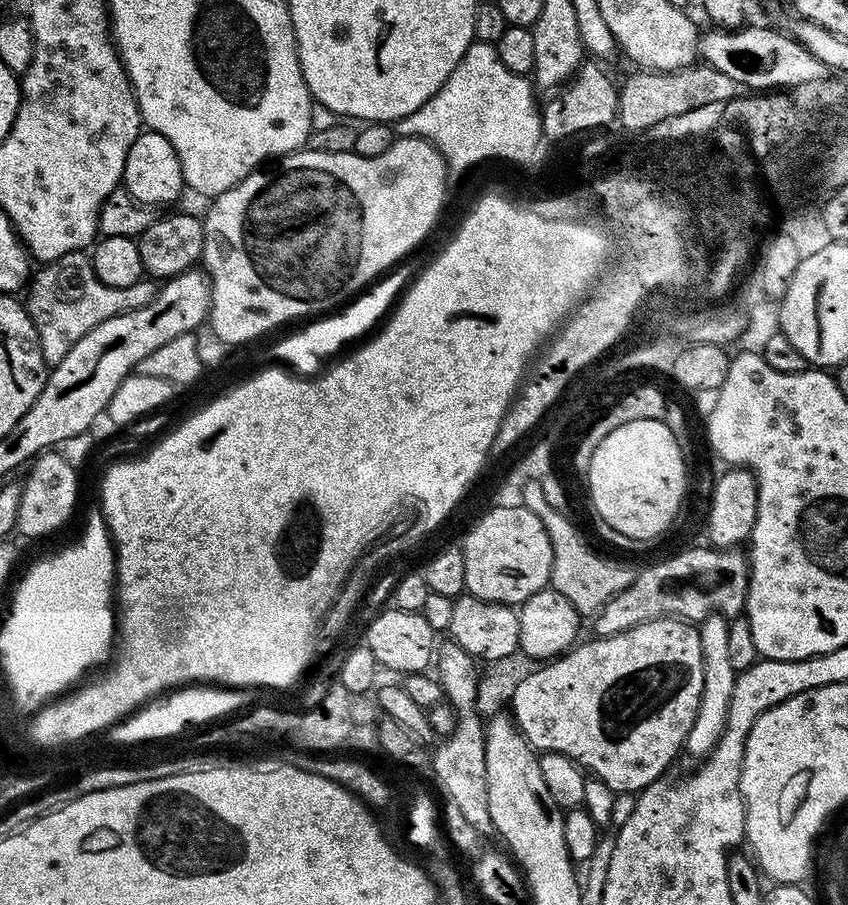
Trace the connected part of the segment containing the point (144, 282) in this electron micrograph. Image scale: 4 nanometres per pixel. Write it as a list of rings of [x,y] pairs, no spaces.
[[[83,251],[71,252],[60,260],[45,263],[41,267],[44,269],[37,276],[35,273],[34,279],[27,289],[29,292],[26,307],[34,326],[38,330],[38,342],[42,346],[42,358],[44,363],[49,366],[62,362],[62,358],[66,358],[66,354],[71,348],[94,326],[106,322],[106,318],[116,316],[120,312],[131,312],[134,308],[142,308],[156,298],[157,285],[152,285],[155,283],[148,278],[141,278],[134,286],[126,286],[125,288],[106,286],[101,280],[96,279],[96,271],[92,269],[92,261],[87,255],[84,255]]]

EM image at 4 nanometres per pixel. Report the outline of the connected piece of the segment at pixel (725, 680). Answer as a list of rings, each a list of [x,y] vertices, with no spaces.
[[[715,614],[708,617],[700,628],[700,641],[704,655],[704,677],[702,678],[702,698],[698,706],[698,714],[694,718],[694,726],[690,726],[690,734],[686,741],[687,751],[692,751],[699,758],[707,757],[715,748],[720,735],[724,733],[726,718],[730,708],[730,698],[734,694],[734,682],[738,673],[730,666],[730,653],[726,638],[729,621],[724,616]]]

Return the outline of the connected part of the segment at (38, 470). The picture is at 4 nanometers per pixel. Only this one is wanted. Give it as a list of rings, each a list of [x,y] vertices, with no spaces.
[[[49,450],[31,461],[28,477],[22,480],[20,505],[16,511],[15,531],[24,536],[48,536],[56,532],[72,516],[76,508],[76,475],[66,458],[56,450]]]

